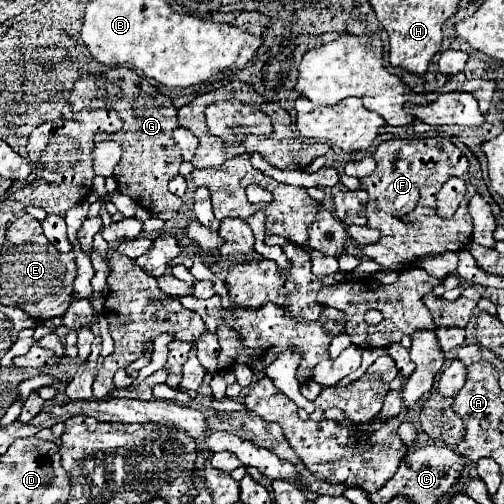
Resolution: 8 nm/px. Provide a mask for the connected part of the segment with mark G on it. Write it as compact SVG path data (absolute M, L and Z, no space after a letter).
M96 64L96 68L98 70L90 70L90 74L82 76L74 84L68 104L74 112L84 108L112 108L122 116L124 126L120 132L101 133L94 137L95 143L114 140L122 146L122 158L114 166L118 192L130 196L142 208L156 214L164 210L180 210L182 200L168 190L170 178L178 174L182 164L180 150L172 138L172 132L178 128L176 108L172 106L170 98L162 96L148 78L138 76L132 68L108 68L100 64Z

